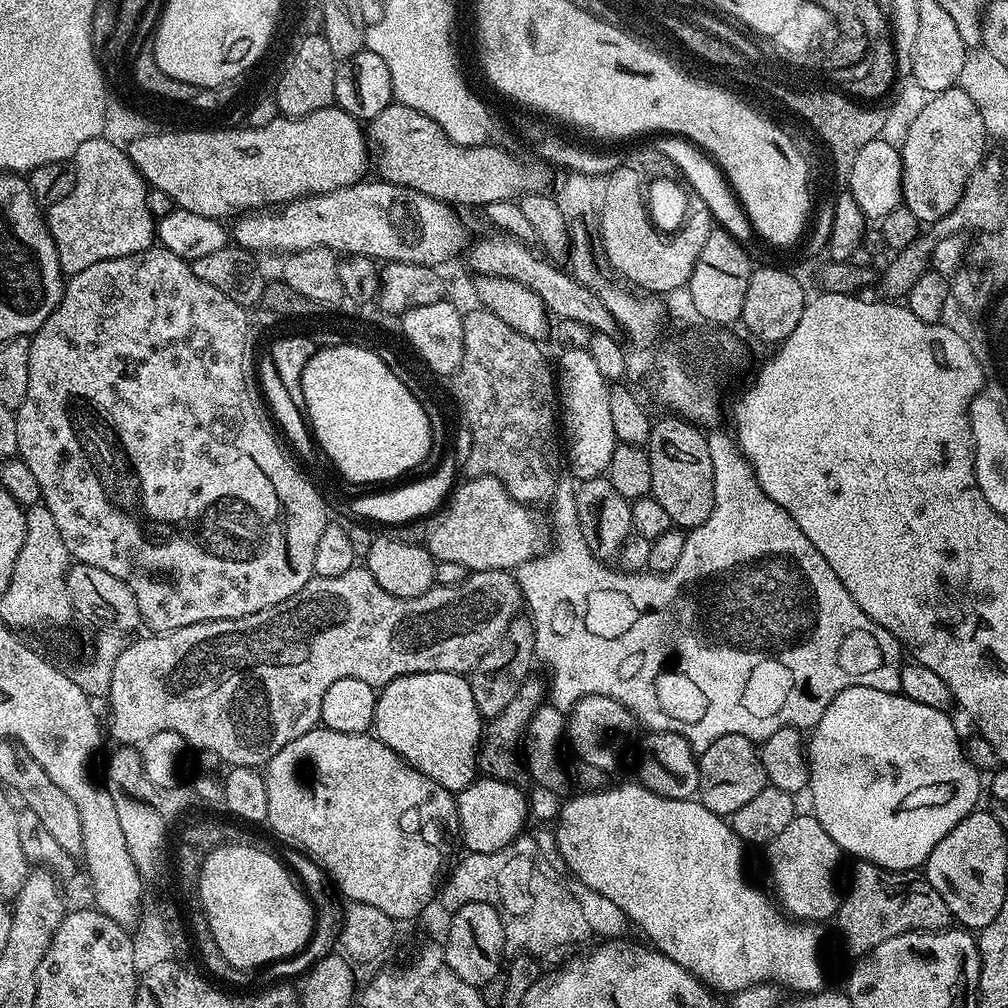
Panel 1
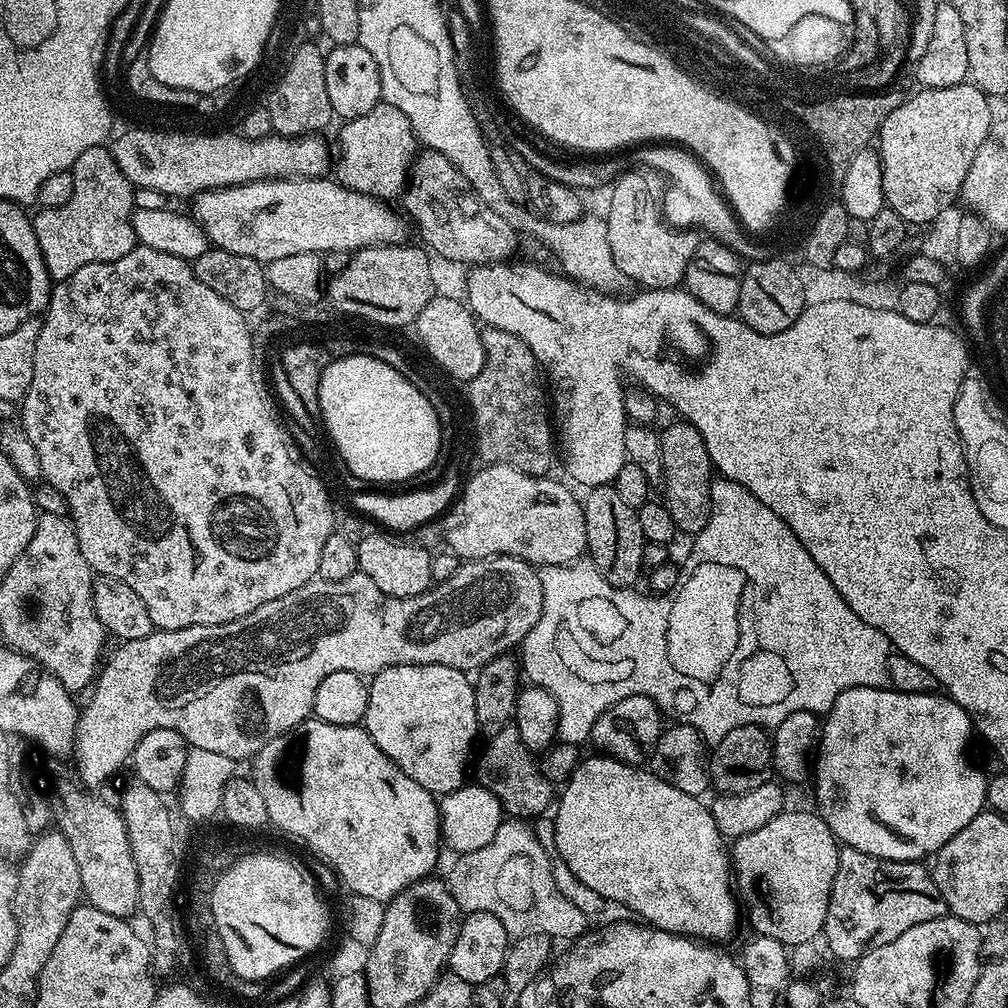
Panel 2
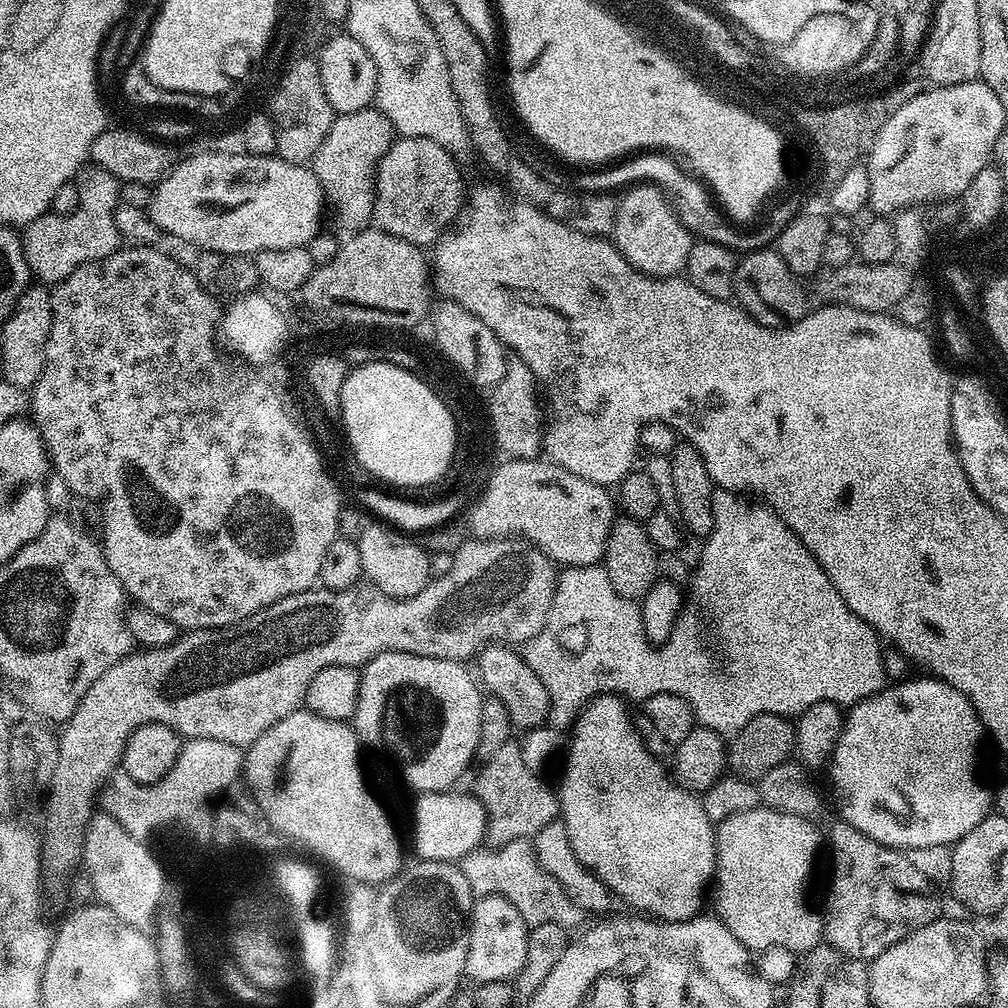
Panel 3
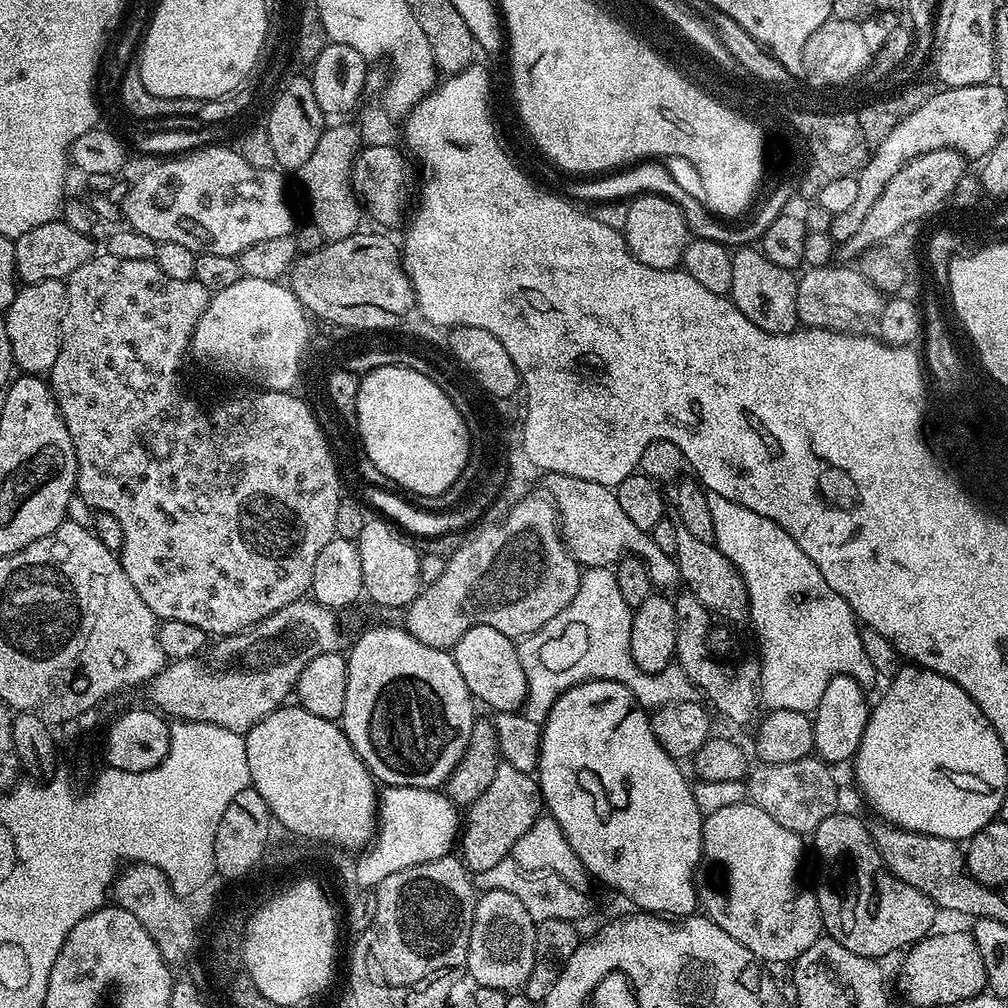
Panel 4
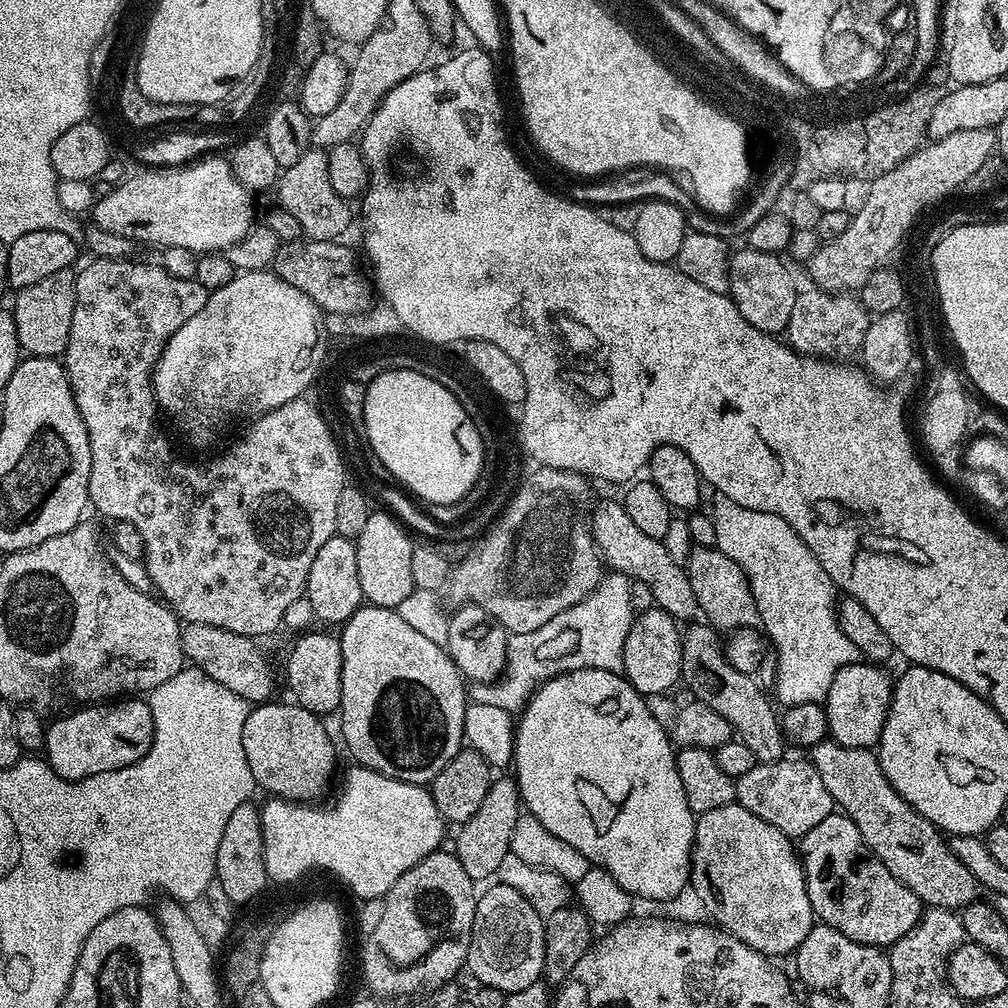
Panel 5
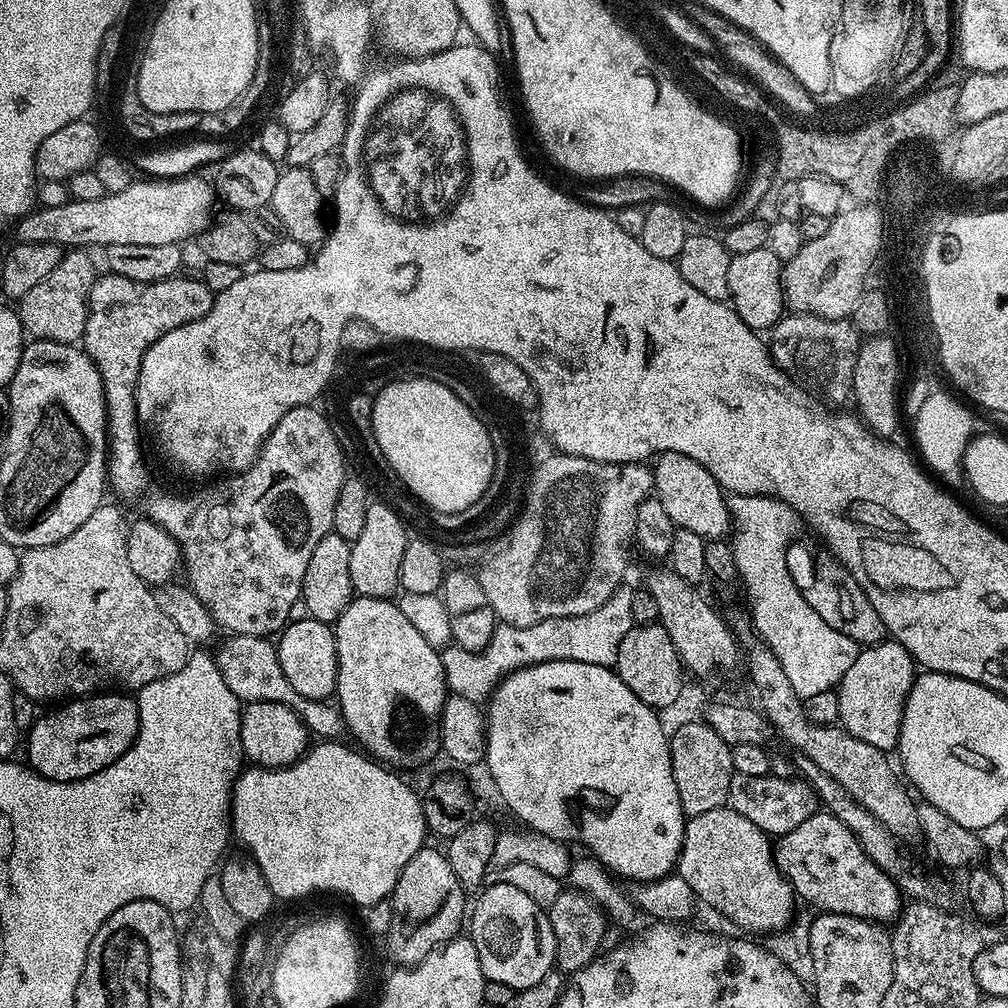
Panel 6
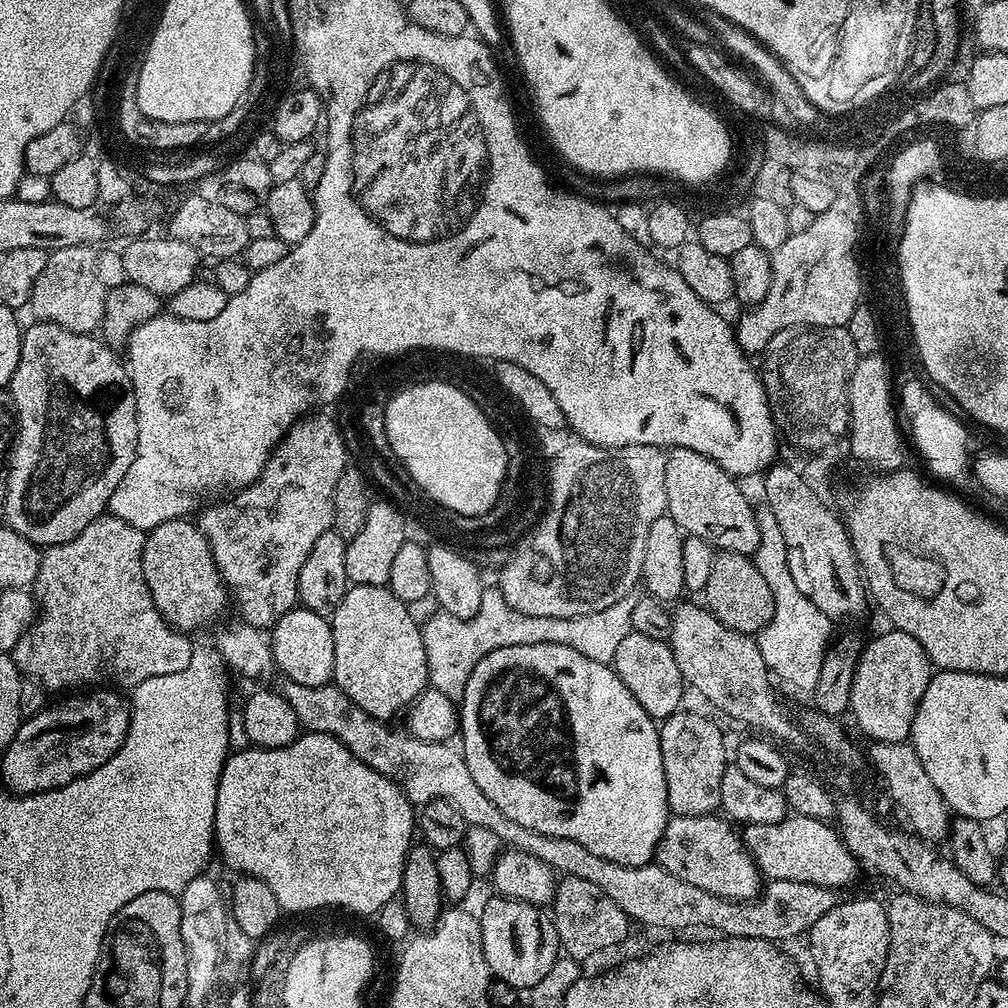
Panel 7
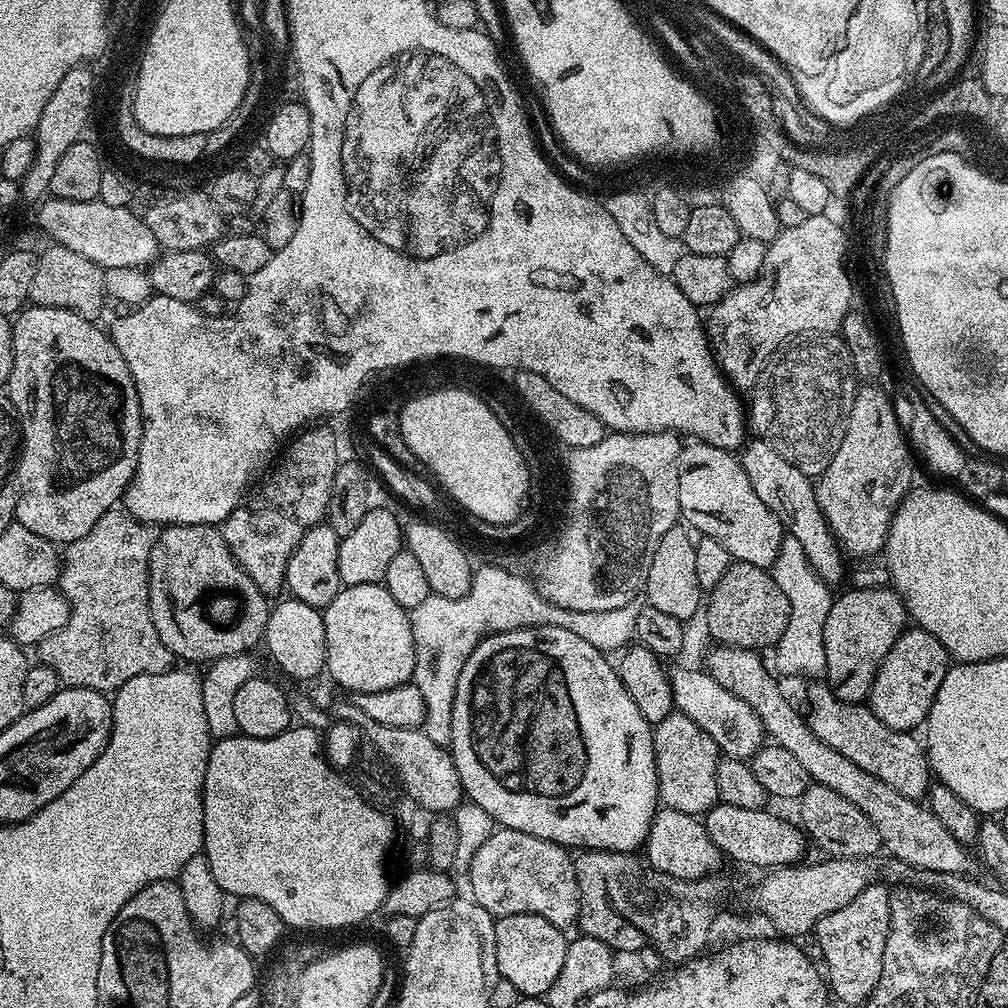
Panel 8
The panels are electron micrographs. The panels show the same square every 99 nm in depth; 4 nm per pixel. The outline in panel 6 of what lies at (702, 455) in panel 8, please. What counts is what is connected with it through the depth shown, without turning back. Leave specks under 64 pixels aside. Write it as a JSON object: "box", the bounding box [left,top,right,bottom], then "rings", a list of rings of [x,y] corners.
{"box":[652,452,733,541],"rings":[[[677,452],[659,453],[654,460],[652,482],[655,499],[662,502],[677,528],[694,530],[694,534],[704,537],[705,541],[723,540],[733,531],[724,489],[712,477],[710,470],[694,462],[694,458],[686,458],[686,454]]]}

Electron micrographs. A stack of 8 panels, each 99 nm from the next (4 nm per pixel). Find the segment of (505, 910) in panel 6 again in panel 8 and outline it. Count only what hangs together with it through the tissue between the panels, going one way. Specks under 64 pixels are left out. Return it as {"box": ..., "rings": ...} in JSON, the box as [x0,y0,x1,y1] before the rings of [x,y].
{"box":[494,914,570,997],"rings":[[[514,914],[502,916],[496,920],[494,946],[498,958],[498,970],[501,980],[514,982],[521,997],[543,997],[554,986],[558,970],[562,970],[562,961],[566,958],[570,940],[561,929],[555,928],[546,918],[534,914]]]}

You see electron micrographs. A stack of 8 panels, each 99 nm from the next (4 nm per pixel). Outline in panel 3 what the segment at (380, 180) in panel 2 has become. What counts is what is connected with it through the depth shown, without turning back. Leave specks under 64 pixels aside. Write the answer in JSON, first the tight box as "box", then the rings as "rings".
{"box":[311,106,393,234],"rings":[[[375,106],[341,112],[333,119],[326,138],[322,138],[322,146],[312,155],[311,170],[318,178],[327,207],[336,215],[336,224],[344,234],[363,232],[373,223],[376,167],[393,139],[392,124]]]}

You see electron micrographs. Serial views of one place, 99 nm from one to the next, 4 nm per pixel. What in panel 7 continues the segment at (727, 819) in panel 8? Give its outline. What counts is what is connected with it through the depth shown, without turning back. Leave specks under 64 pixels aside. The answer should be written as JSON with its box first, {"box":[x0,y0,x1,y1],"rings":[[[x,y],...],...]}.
{"box":[742,814,862,890],"rings":[[[789,814],[785,816],[782,822],[770,822],[770,826],[743,825],[742,839],[744,848],[756,861],[761,877],[768,880],[785,880],[786,882],[810,882],[814,886],[841,890],[840,888],[855,882],[856,875],[862,872],[862,868],[856,859],[849,854],[839,831],[835,827],[828,827],[832,826],[829,826],[825,821],[810,818],[809,816]]]}

